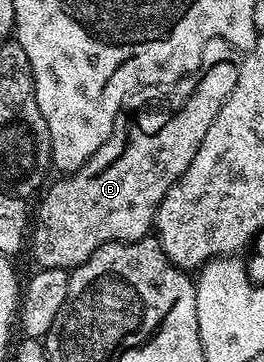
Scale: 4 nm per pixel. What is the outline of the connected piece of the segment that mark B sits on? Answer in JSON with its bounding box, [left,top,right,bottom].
[30,40,241,271]

